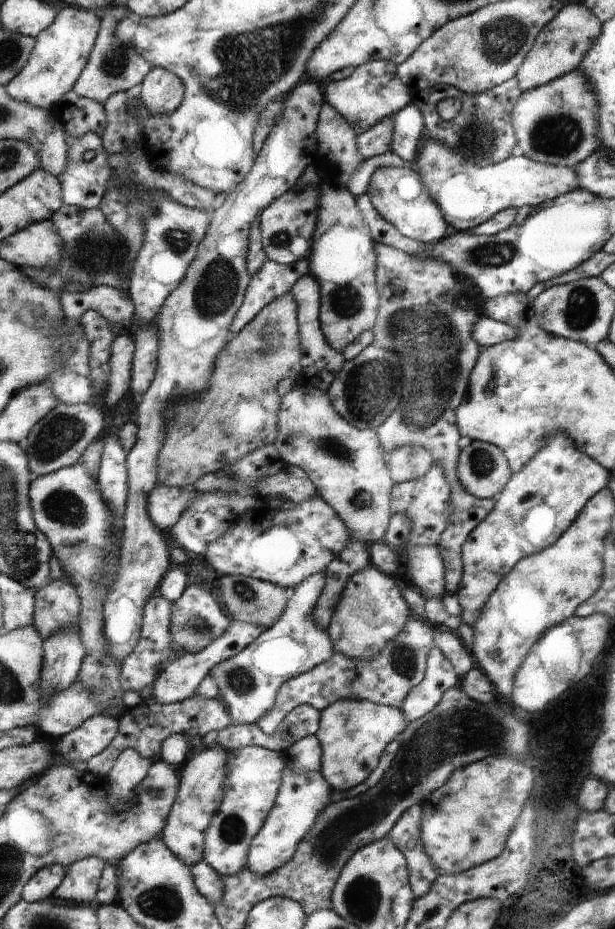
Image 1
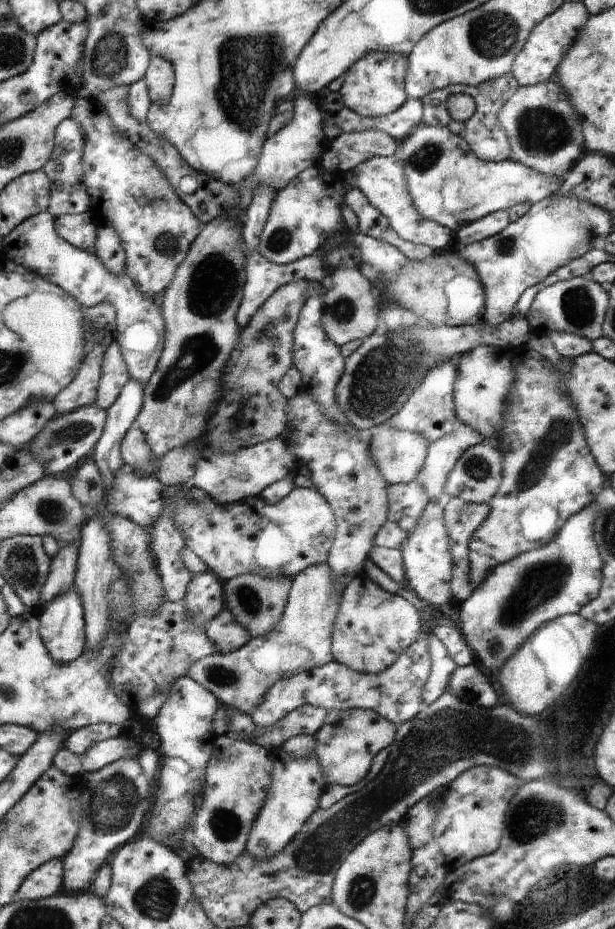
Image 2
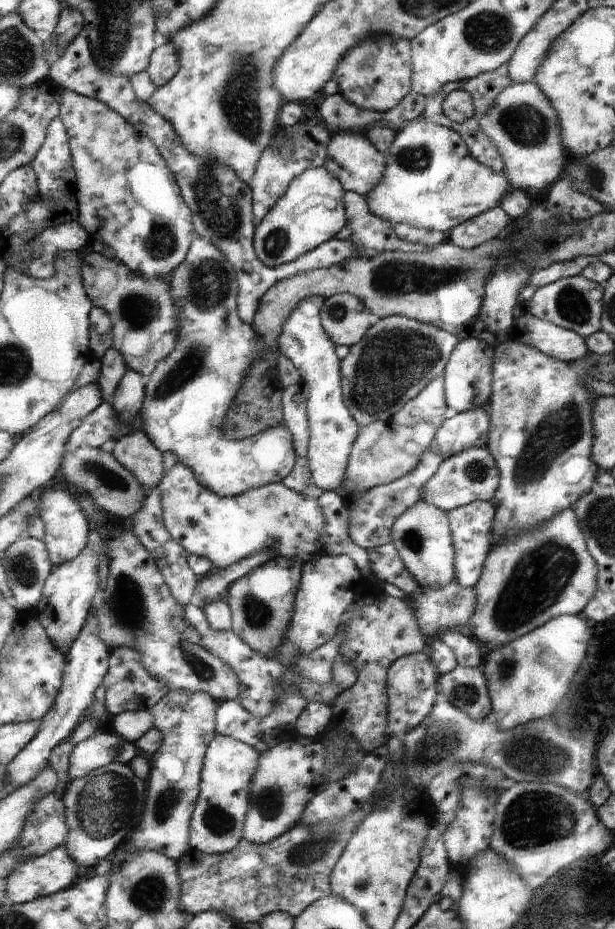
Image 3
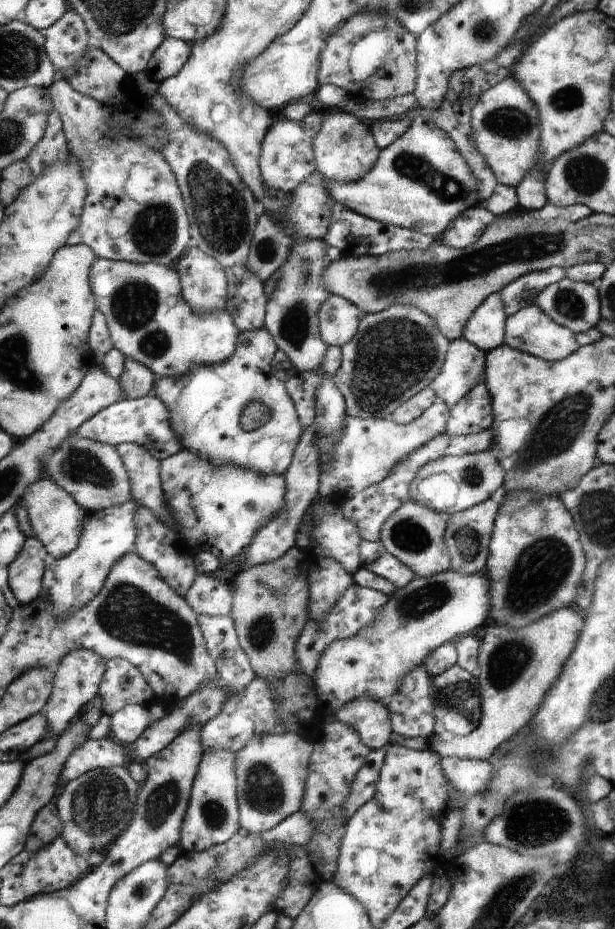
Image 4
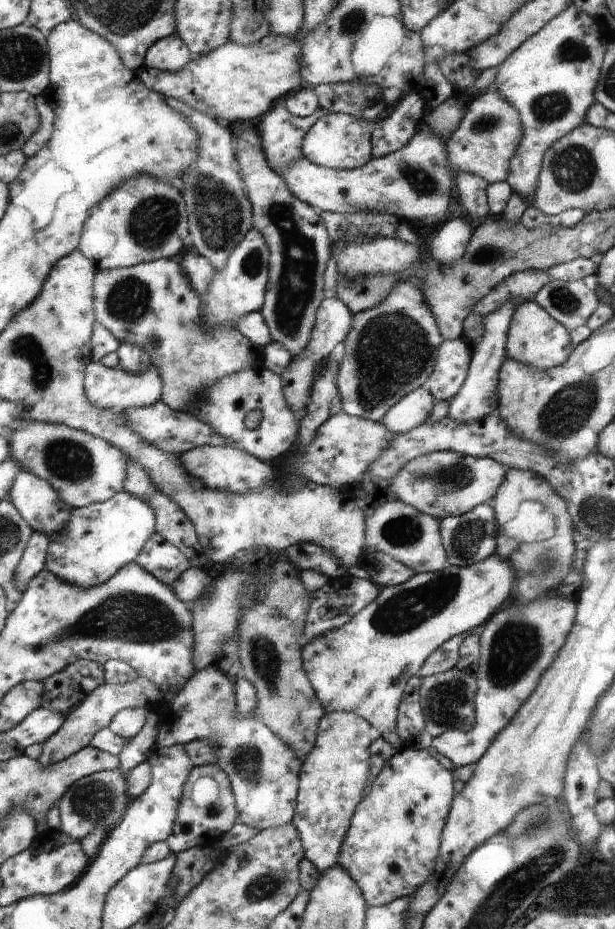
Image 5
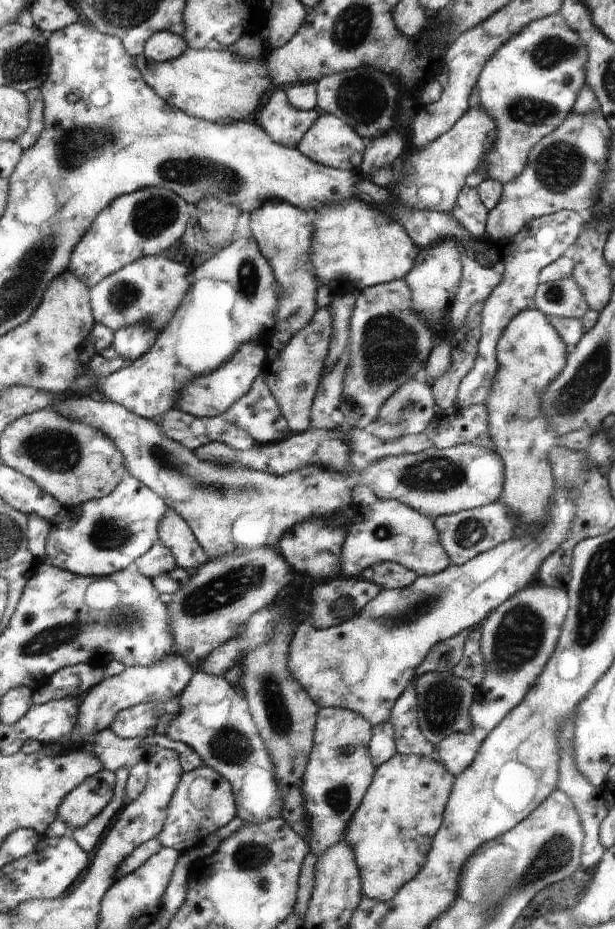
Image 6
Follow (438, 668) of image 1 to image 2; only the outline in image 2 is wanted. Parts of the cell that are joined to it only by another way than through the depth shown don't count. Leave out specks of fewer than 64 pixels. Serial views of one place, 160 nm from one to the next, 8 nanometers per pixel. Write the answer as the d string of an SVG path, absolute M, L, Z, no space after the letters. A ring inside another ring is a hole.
M435 636L428 638L428 653L432 660L431 671L424 688L422 689L422 704L430 706L448 690L450 676L457 668L448 655L444 644Z

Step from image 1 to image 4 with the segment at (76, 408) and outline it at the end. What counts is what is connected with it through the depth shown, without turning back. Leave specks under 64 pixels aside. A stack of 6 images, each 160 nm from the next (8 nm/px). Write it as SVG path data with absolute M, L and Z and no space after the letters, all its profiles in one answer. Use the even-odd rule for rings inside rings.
M148 394L139 399L122 399L103 408L94 417L80 425L75 436L106 443L113 447L123 443L136 443L145 446L152 456L161 461L183 448L183 443L172 430L168 413L167 406L154 394Z

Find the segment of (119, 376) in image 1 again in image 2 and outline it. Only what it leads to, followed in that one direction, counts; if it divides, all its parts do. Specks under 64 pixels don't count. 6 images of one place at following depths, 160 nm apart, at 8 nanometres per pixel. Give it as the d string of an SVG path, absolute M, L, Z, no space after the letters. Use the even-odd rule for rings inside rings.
M116 342L105 348L95 405L107 410L114 405L120 390L130 380L129 371Z

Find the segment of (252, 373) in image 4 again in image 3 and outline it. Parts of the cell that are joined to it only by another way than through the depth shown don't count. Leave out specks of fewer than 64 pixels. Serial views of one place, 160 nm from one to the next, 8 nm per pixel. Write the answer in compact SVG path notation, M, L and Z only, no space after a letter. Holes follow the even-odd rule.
M197 237L188 250L184 262L169 276L172 298L180 306L180 334L176 338L176 350L164 364L147 379L147 398L143 402L145 434L161 452L173 453L188 466L196 479L222 497L237 496L268 484L284 482L294 469L298 456L291 431L284 422L272 429L243 440L224 438L224 418L235 401L236 394L247 380L248 370L270 348L260 340L251 325L244 323L238 314L239 284L236 271L226 256L208 240Z

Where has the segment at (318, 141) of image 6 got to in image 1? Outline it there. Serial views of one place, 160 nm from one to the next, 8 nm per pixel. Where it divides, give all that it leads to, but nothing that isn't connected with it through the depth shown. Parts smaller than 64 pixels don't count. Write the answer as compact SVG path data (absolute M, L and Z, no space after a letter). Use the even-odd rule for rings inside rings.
M386 167L376 168L368 184L366 193L370 196L376 211L402 232L407 238L415 239L424 245L436 244L443 241L451 232L442 211L431 194L424 188L423 180L414 167Z

